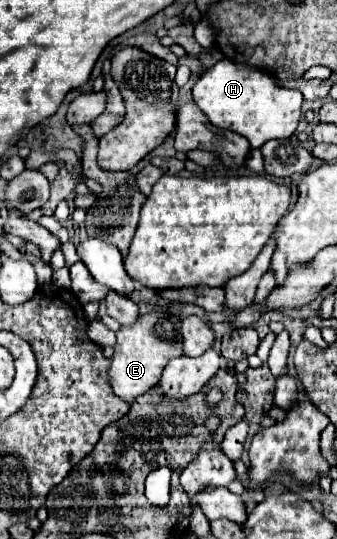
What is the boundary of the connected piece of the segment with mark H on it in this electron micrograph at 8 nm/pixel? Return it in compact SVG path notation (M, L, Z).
M220 60L192 88L194 102L208 120L224 130L244 136L252 148L264 146L266 140L290 138L296 132L302 114L302 94L276 86L274 78L252 66Z

